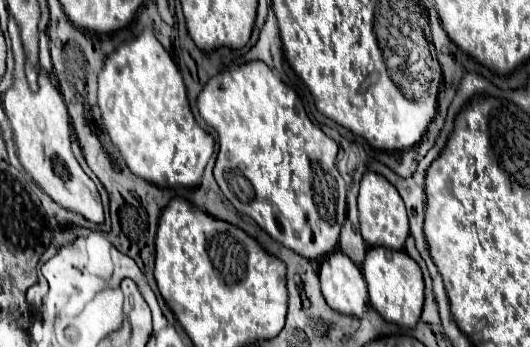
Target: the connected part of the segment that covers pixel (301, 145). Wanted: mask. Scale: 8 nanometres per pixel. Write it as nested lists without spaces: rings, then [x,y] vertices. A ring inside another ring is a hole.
[[[255,60],[213,76],[197,106],[219,138],[213,174],[225,198],[285,248],[309,260],[331,254],[347,216],[347,188],[335,166],[337,144],[307,118],[295,90]]]

